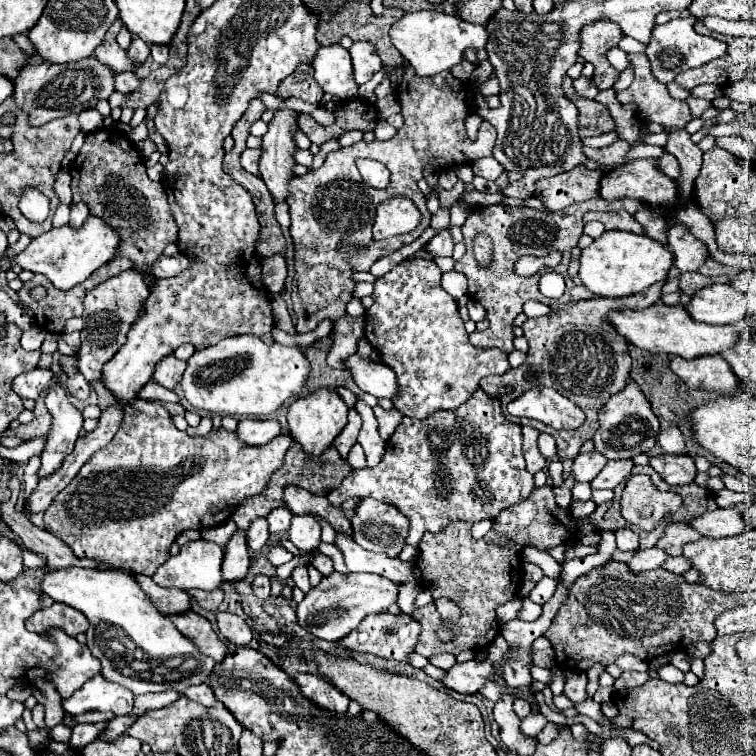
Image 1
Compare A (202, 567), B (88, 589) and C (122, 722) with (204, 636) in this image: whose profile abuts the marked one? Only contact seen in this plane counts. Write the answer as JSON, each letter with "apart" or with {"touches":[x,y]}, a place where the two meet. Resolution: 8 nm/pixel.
{"A":"apart","B":{"touches":[191,641]},"C":"apart"}

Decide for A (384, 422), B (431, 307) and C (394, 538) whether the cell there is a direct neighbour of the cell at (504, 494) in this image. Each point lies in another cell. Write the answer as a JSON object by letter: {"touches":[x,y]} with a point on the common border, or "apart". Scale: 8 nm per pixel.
{"A":{"touches":[395,429]},"B":{"touches":[441,409]},"C":{"touches":[392,506]}}

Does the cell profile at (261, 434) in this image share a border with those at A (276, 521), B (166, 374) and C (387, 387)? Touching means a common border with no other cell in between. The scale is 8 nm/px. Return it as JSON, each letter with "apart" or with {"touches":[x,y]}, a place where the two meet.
{"A":"apart","B":"apart","C":"apart"}

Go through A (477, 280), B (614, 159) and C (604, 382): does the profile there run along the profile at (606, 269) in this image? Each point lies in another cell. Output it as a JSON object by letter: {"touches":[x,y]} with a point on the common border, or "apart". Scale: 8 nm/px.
{"A":{"touches":[588,290]},"B":"apart","C":{"touches":[628,295]}}

